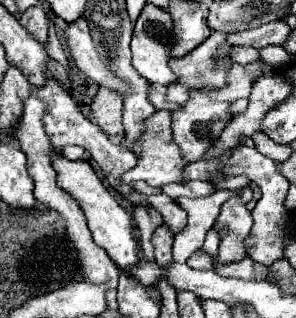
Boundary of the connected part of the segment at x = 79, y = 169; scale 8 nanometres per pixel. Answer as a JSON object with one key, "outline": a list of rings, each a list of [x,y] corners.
{"outline":[[[61,152],[53,156],[53,168],[57,172],[57,184],[65,188],[77,202],[81,202],[81,210],[85,210],[85,218],[89,224],[89,230],[93,234],[93,240],[105,248],[105,252],[111,256],[111,260],[125,272],[129,272],[131,266],[137,264],[137,240],[135,240],[135,228],[129,218],[129,214],[117,204],[117,200],[109,194],[109,190],[101,184],[93,168],[85,160],[67,160]]]}

